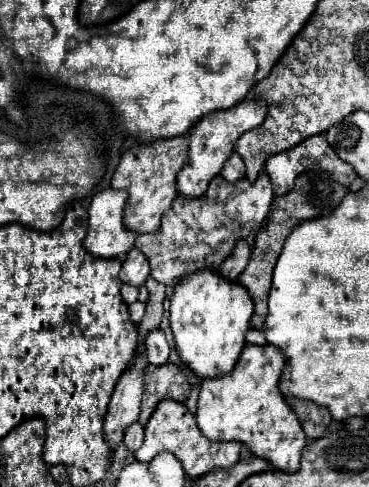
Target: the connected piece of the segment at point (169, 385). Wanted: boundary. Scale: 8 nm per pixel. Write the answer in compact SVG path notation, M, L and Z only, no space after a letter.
M150 364L148 372L144 374L144 396L142 396L142 412L138 422L144 426L148 418L152 416L158 402L170 398L184 402L190 396L190 380L188 380L188 368L180 364Z

